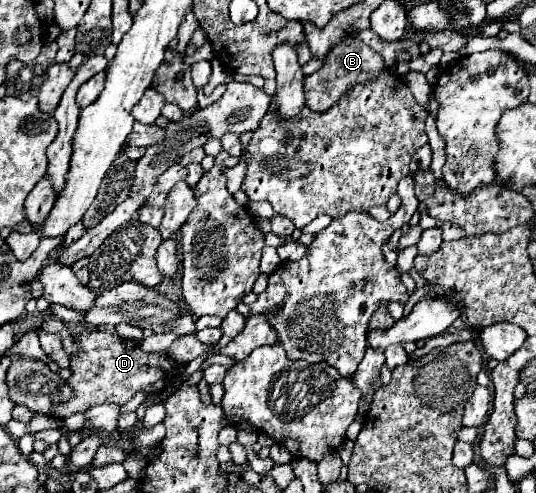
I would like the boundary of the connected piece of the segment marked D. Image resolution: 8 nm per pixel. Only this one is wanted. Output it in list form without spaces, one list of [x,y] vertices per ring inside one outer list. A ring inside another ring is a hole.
[[[86,329],[82,333],[76,335],[76,339],[80,339],[80,355],[76,355],[76,359],[70,359],[70,371],[72,377],[68,379],[68,385],[74,389],[74,397],[68,403],[60,403],[56,405],[54,415],[60,419],[66,419],[72,413],[78,411],[86,411],[94,405],[102,405],[102,403],[118,403],[124,405],[134,393],[144,391],[144,393],[160,393],[164,391],[164,387],[172,381],[178,363],[182,361],[192,361],[198,355],[210,351],[208,345],[200,343],[196,339],[196,335],[180,335],[170,351],[166,353],[144,353],[134,341],[126,341],[120,339],[118,335],[110,335],[106,331],[98,331],[98,329]]]

